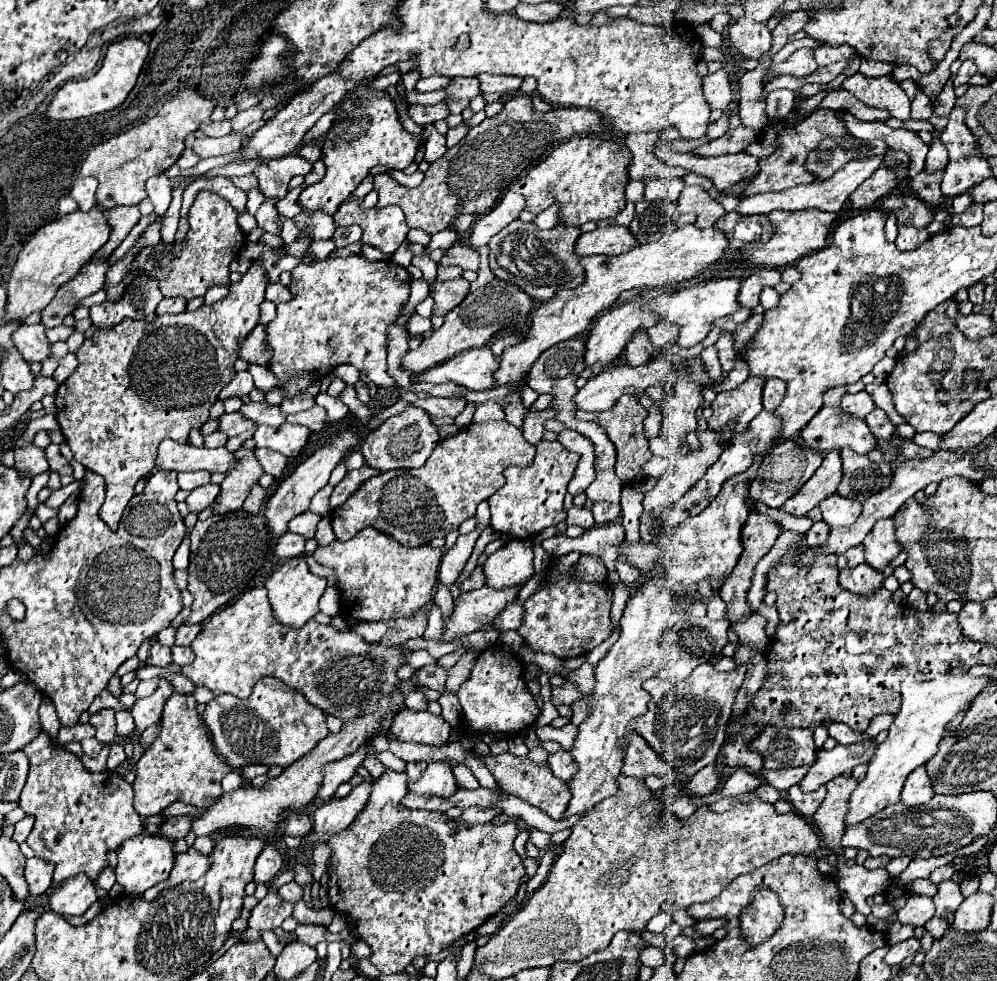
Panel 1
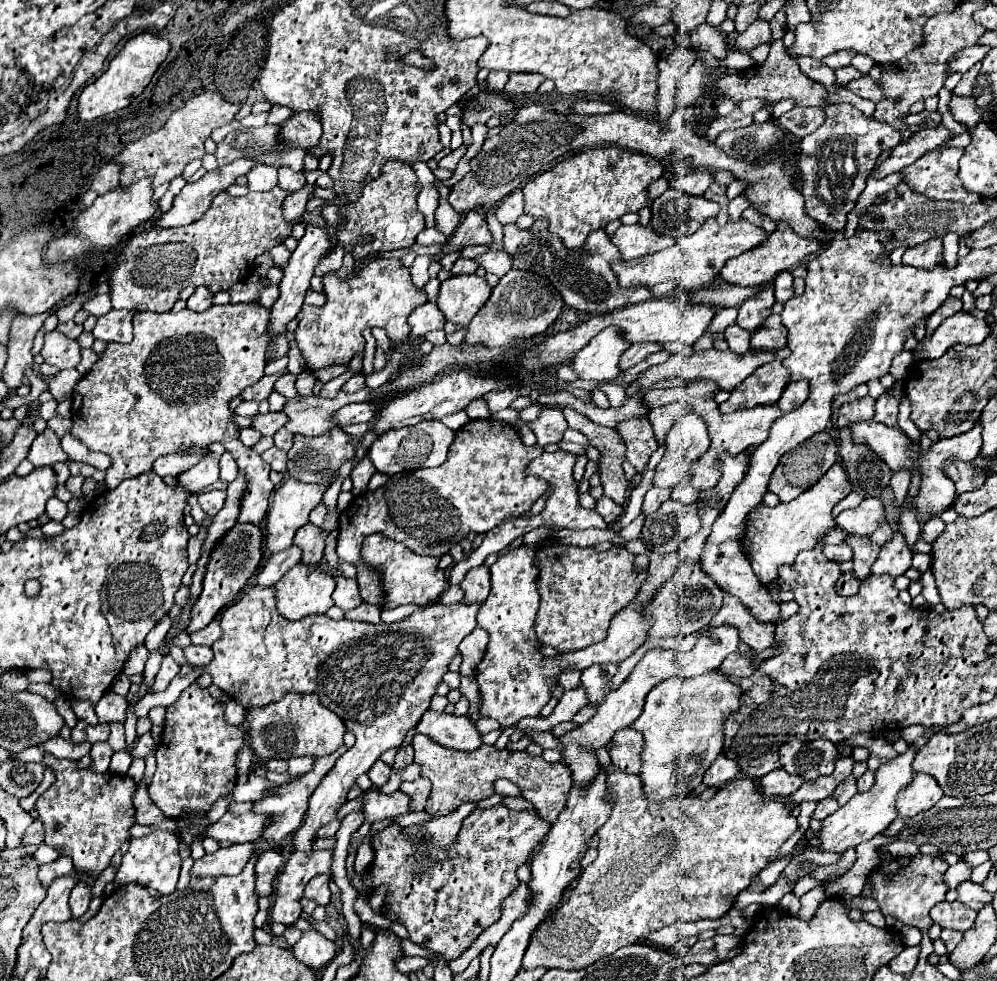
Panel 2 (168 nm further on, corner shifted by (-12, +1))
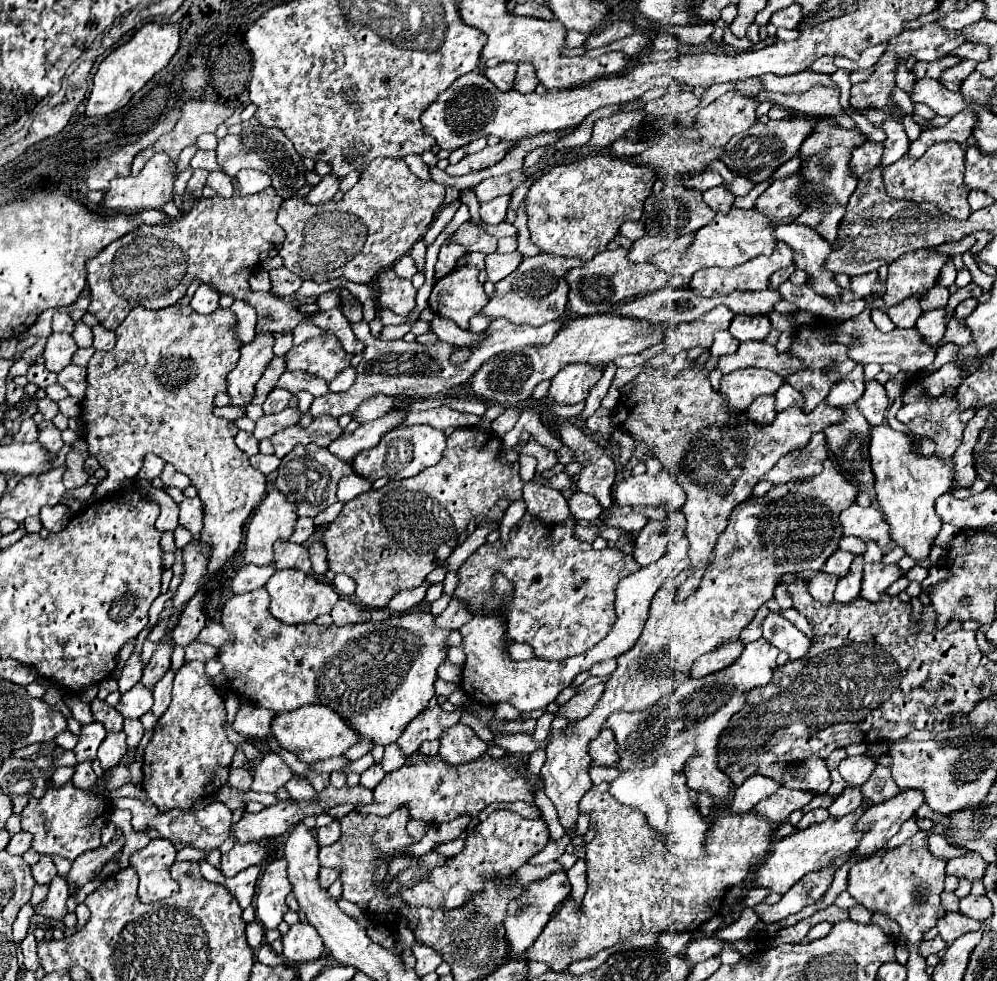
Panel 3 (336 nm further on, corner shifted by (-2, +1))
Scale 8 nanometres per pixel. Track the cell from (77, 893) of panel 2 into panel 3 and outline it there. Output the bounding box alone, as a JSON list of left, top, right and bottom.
[35,877,69,921]

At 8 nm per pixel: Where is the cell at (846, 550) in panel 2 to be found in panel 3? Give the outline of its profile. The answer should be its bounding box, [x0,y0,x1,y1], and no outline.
[823,549,855,577]

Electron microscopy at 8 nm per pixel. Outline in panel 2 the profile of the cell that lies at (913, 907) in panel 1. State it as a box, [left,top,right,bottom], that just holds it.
[931,901,975,931]

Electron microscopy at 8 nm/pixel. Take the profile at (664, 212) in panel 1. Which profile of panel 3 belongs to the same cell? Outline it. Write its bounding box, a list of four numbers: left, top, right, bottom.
[643,179,717,237]

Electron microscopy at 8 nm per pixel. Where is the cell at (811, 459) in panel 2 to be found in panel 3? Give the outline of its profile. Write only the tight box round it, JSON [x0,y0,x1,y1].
[763,433,827,485]

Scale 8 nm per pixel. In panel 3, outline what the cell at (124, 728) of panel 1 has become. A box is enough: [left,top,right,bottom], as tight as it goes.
[123,719,143,749]

